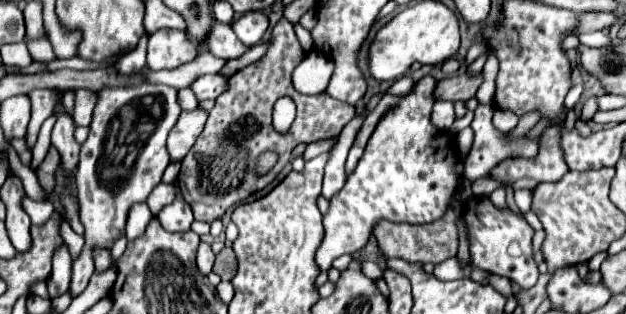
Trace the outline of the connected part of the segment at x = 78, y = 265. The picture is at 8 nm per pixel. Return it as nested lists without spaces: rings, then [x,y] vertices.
[[[139,82],[125,86],[107,86],[97,92],[97,104],[89,126],[89,138],[81,146],[81,160],[77,166],[77,196],[81,206],[81,222],[85,226],[85,248],[81,258],[73,264],[69,294],[77,298],[89,284],[95,272],[91,250],[93,246],[111,248],[113,242],[125,234],[127,212],[135,202],[145,202],[151,190],[161,182],[169,164],[165,150],[167,134],[181,114],[177,104],[177,90],[163,84]]]

